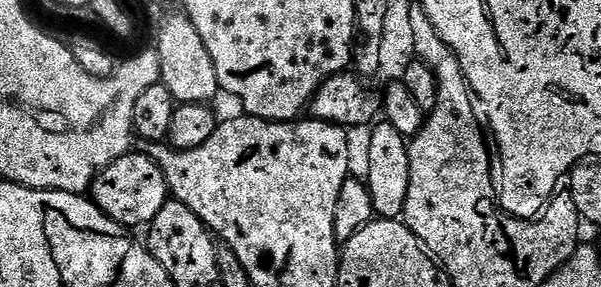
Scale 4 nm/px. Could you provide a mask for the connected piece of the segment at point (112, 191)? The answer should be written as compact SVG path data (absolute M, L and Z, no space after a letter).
M131 151L104 167L100 175L96 175L88 196L95 207L104 211L104 215L108 215L127 230L134 229L137 225L149 227L168 203L166 176L164 171L160 171L160 167L156 167L156 163L152 163L152 159L148 159L148 155Z

